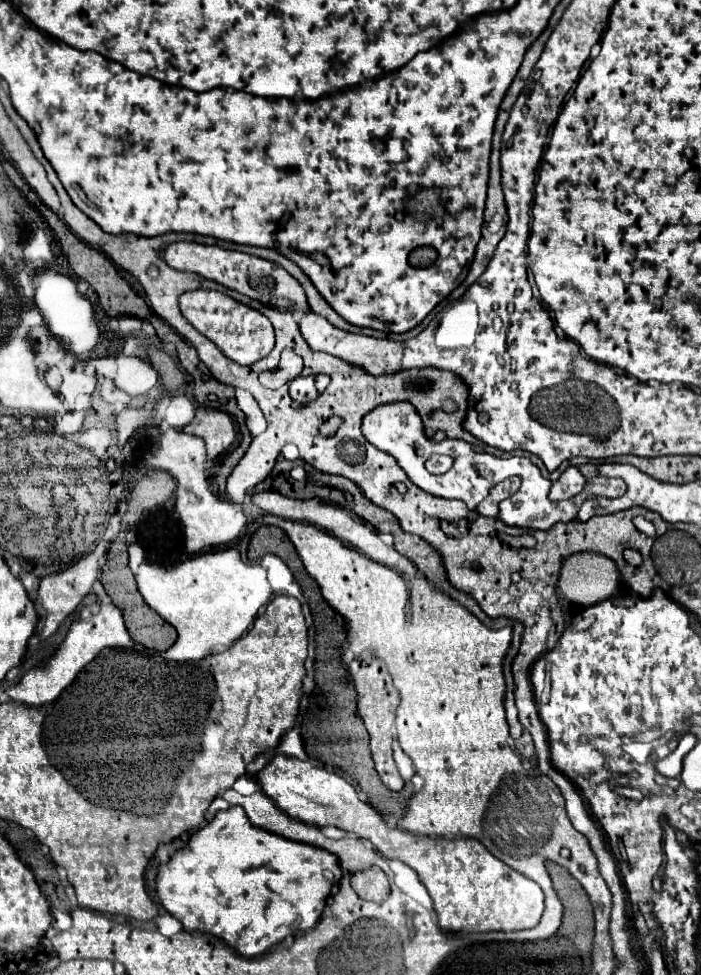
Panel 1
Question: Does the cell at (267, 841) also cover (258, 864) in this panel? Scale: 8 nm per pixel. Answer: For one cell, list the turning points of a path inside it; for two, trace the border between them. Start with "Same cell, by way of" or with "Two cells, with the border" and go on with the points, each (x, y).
Same cell, by way of (267, 854)

